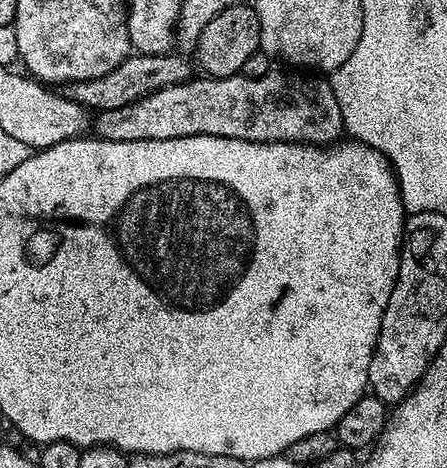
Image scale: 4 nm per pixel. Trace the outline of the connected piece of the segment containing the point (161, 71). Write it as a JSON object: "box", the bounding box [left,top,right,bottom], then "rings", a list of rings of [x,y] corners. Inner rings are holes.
{"box":[65,52,193,112],"rings":[[[179,52],[166,54],[132,53],[113,72],[99,76],[93,80],[68,82],[65,86],[65,97],[84,106],[89,112],[125,108],[125,104],[133,104],[153,92],[161,92],[161,88],[169,88],[173,84],[190,82],[193,77],[191,71],[192,59]],[[183,57],[183,58],[182,58]]]}

